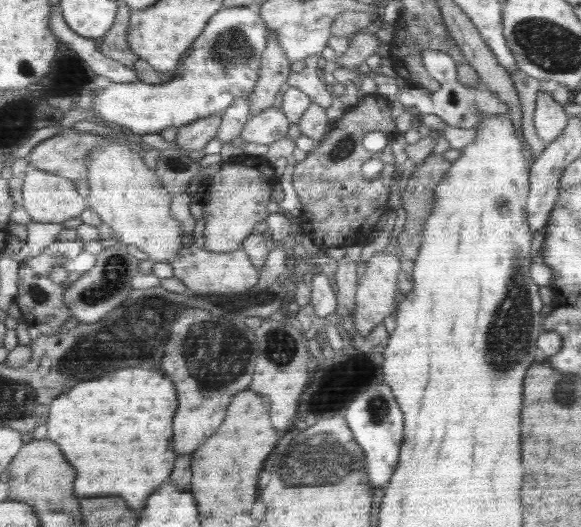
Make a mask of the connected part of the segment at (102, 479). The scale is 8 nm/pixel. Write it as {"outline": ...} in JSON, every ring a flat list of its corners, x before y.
{"outline":[[125,368,125,370,117,370,109,376,97,378,97,380,89,380,83,382,79,386,75,386,75,390,71,390,71,394,63,394,63,398,56,398,52,406,51,422,49,422,49,438,59,442,63,446,63,452,67,454,67,458,71,458,71,462,75,462,75,468,79,470,79,482,75,482,75,490,79,496,123,496,127,498,127,502,137,510,142,510,149,500,150,496,154,494,155,490,159,488,169,478,173,464,175,464,175,454,173,454,173,446,171,446,171,436,173,436,173,416,177,410,177,394,175,394,175,386,169,378,165,378,161,372,157,370,143,370,143,368]]}

